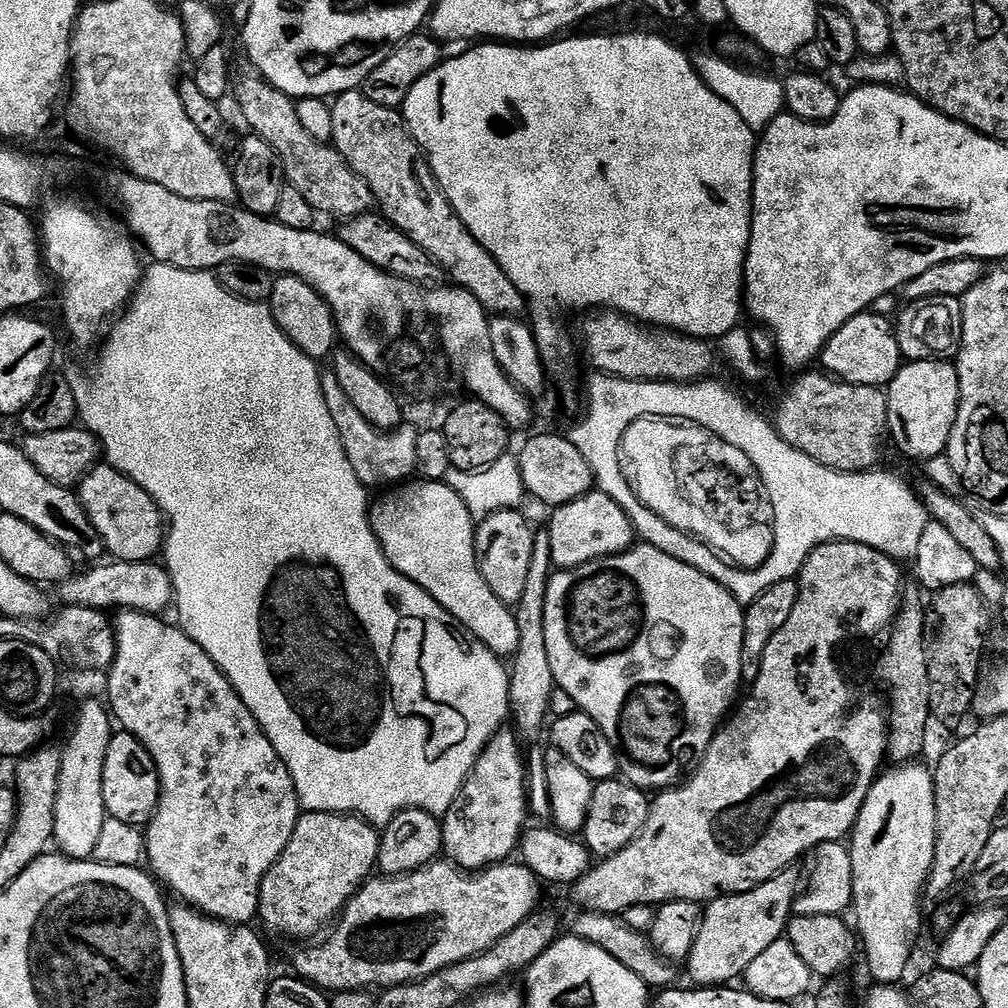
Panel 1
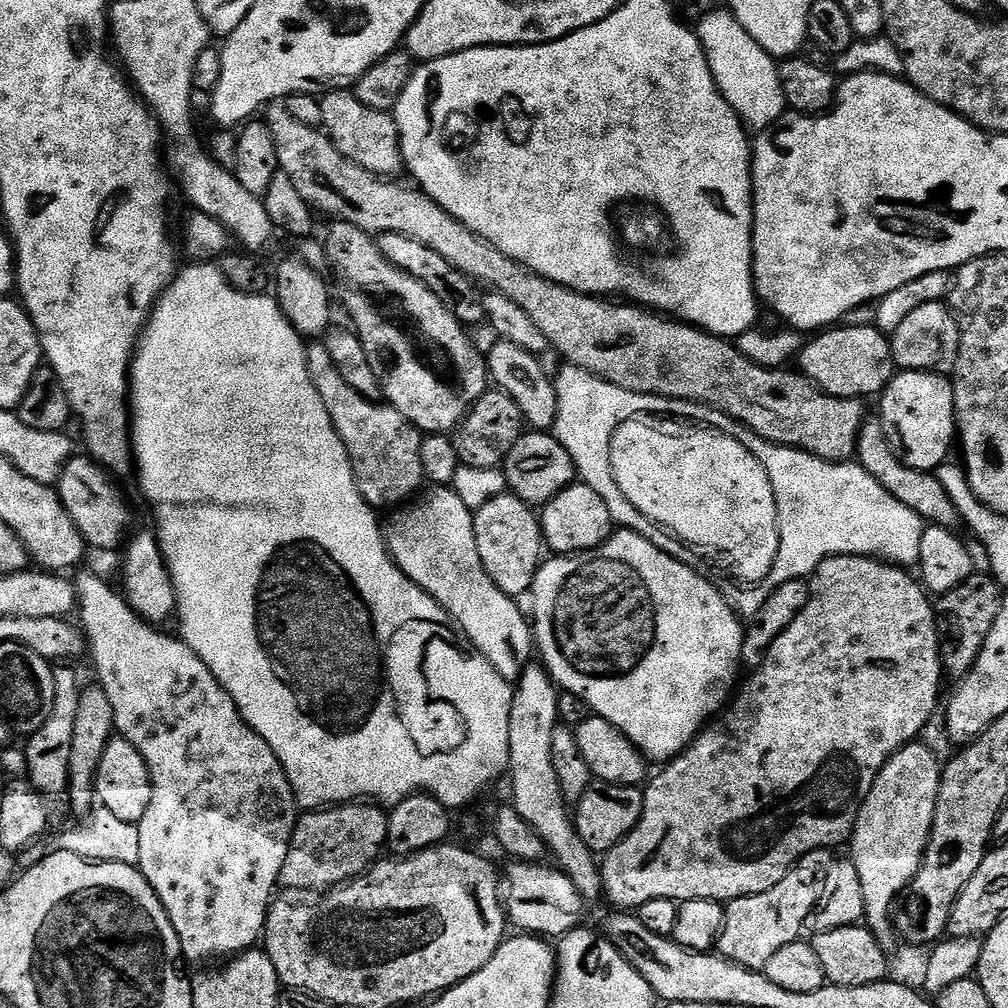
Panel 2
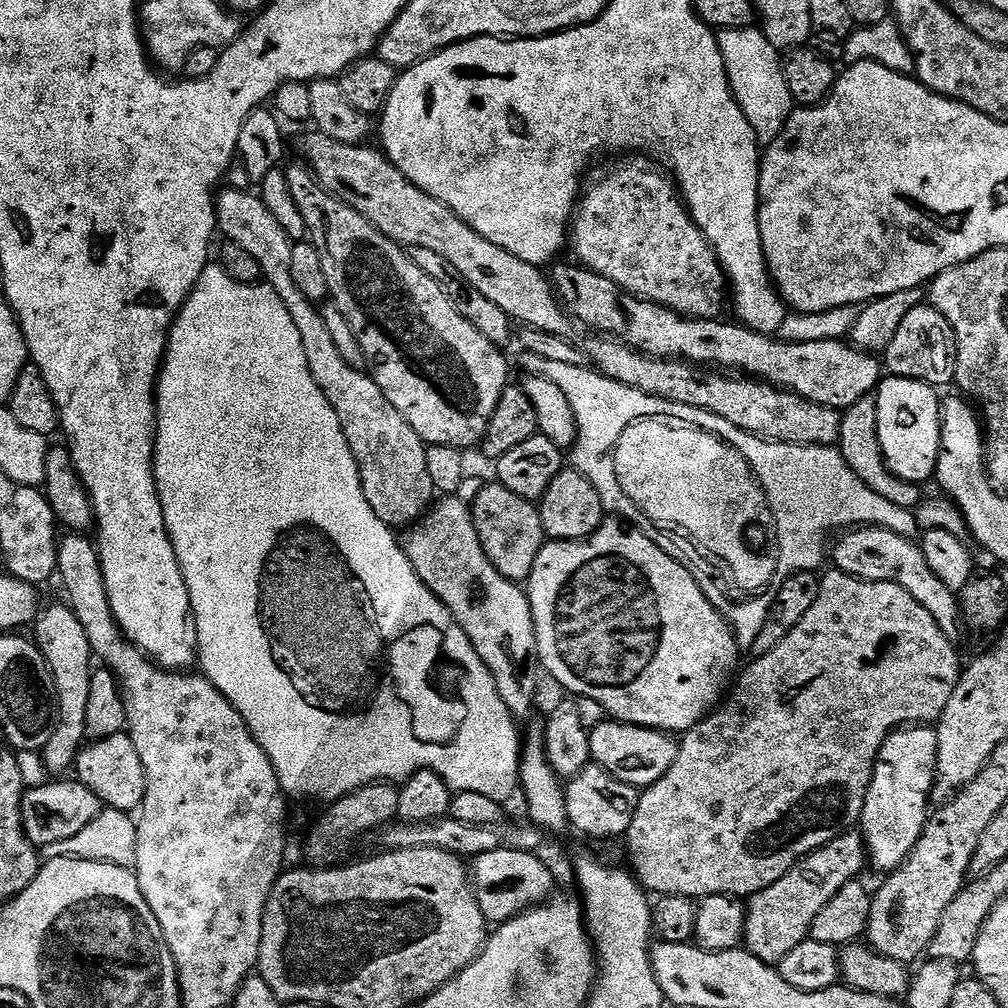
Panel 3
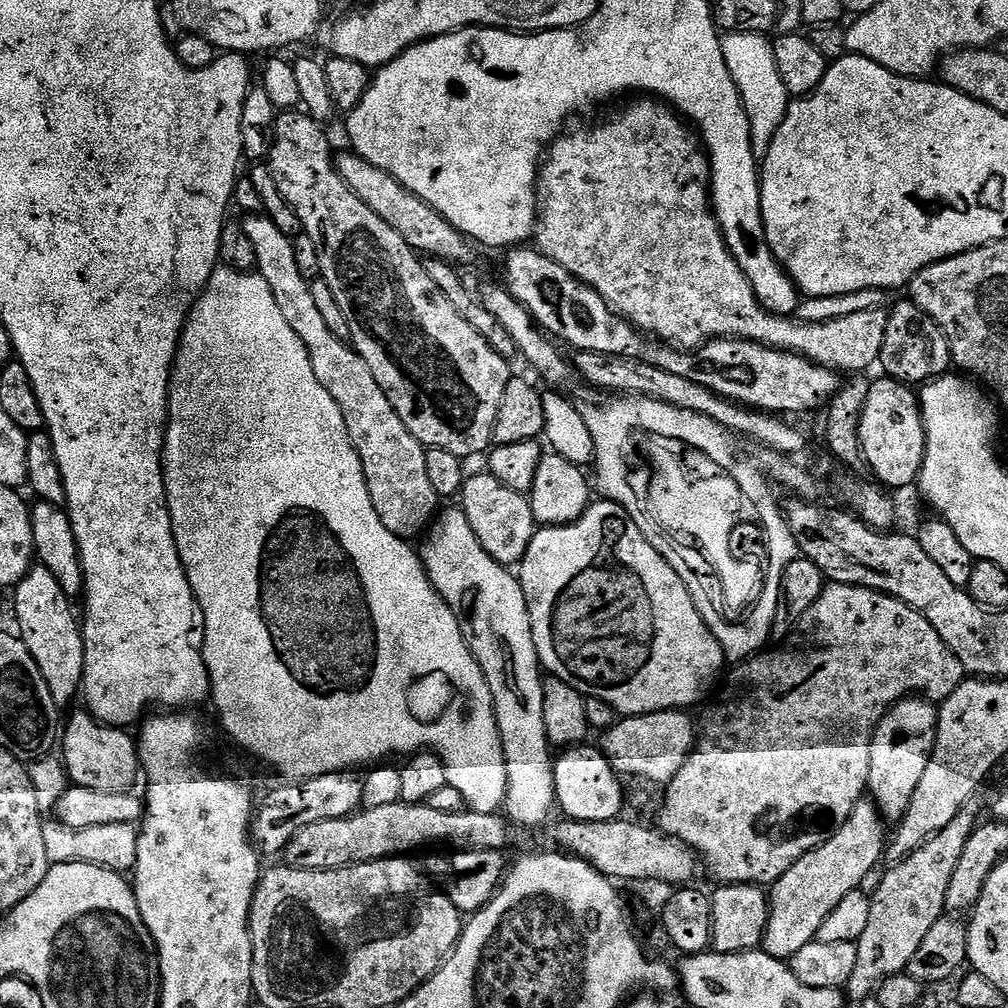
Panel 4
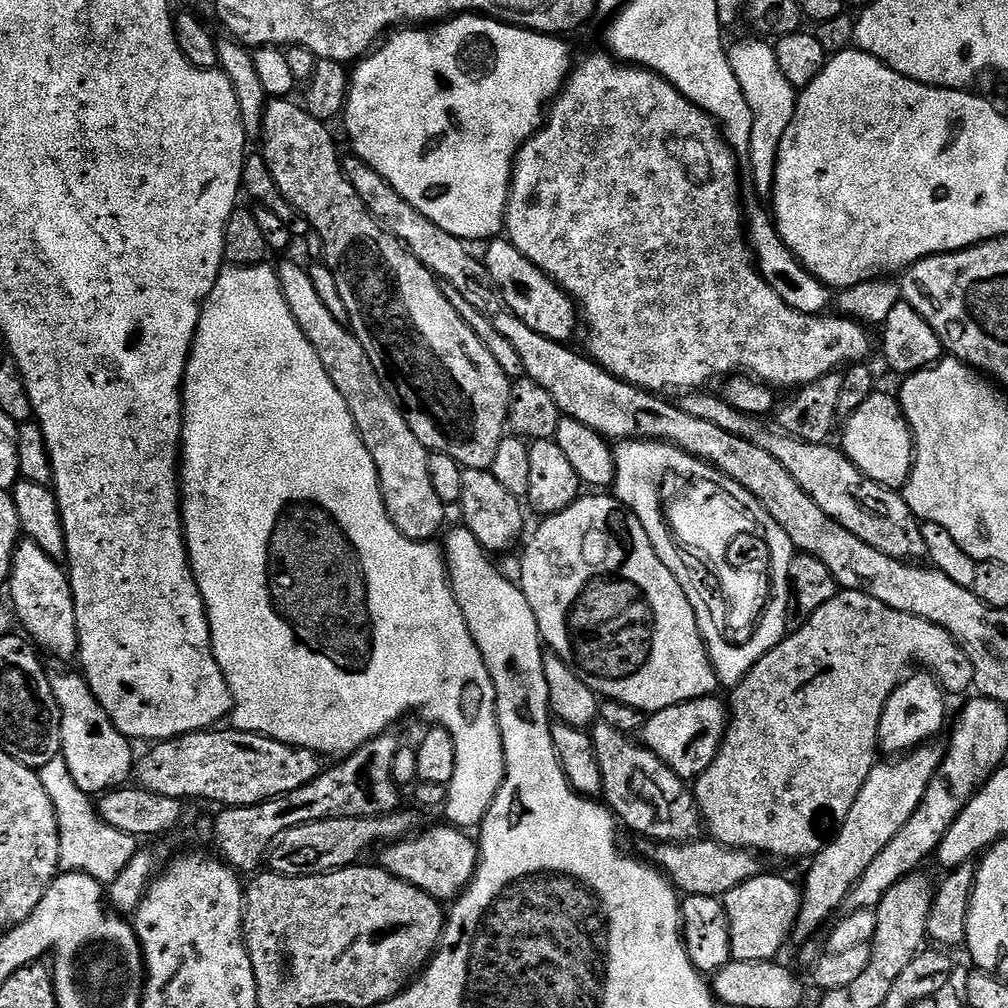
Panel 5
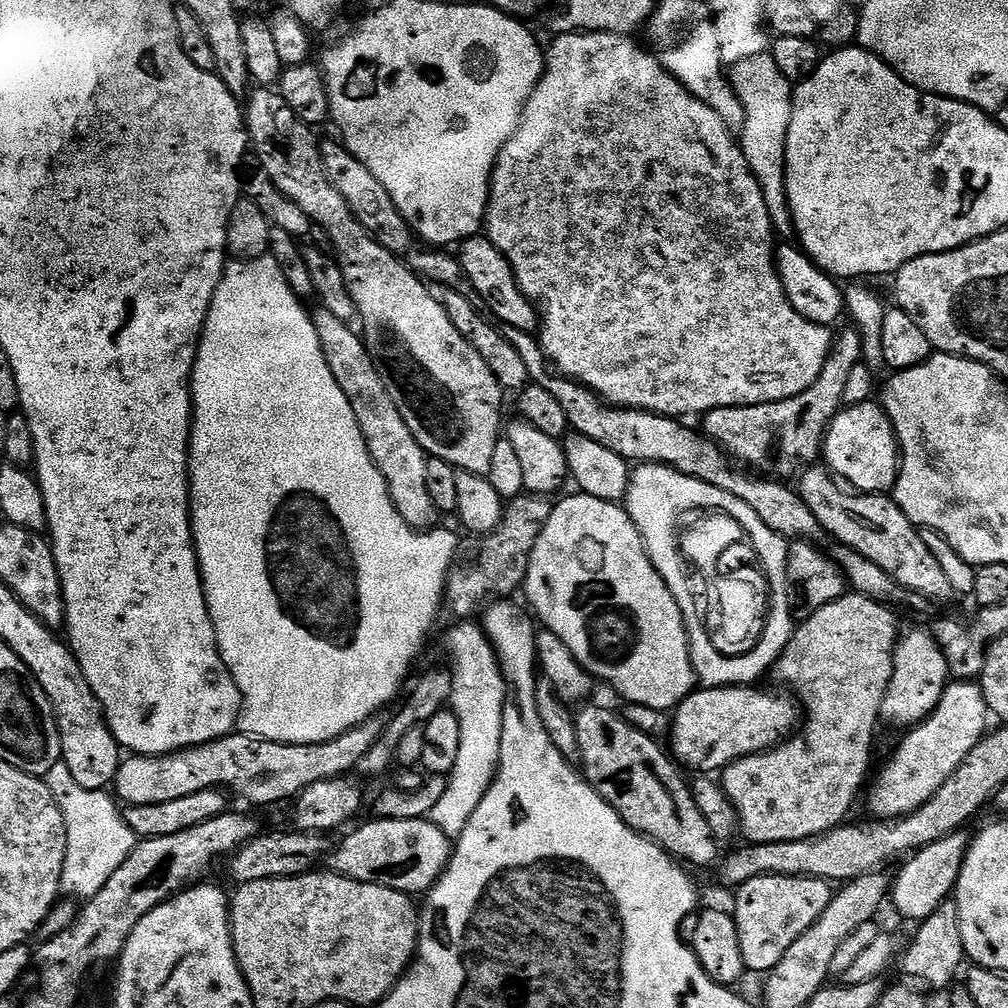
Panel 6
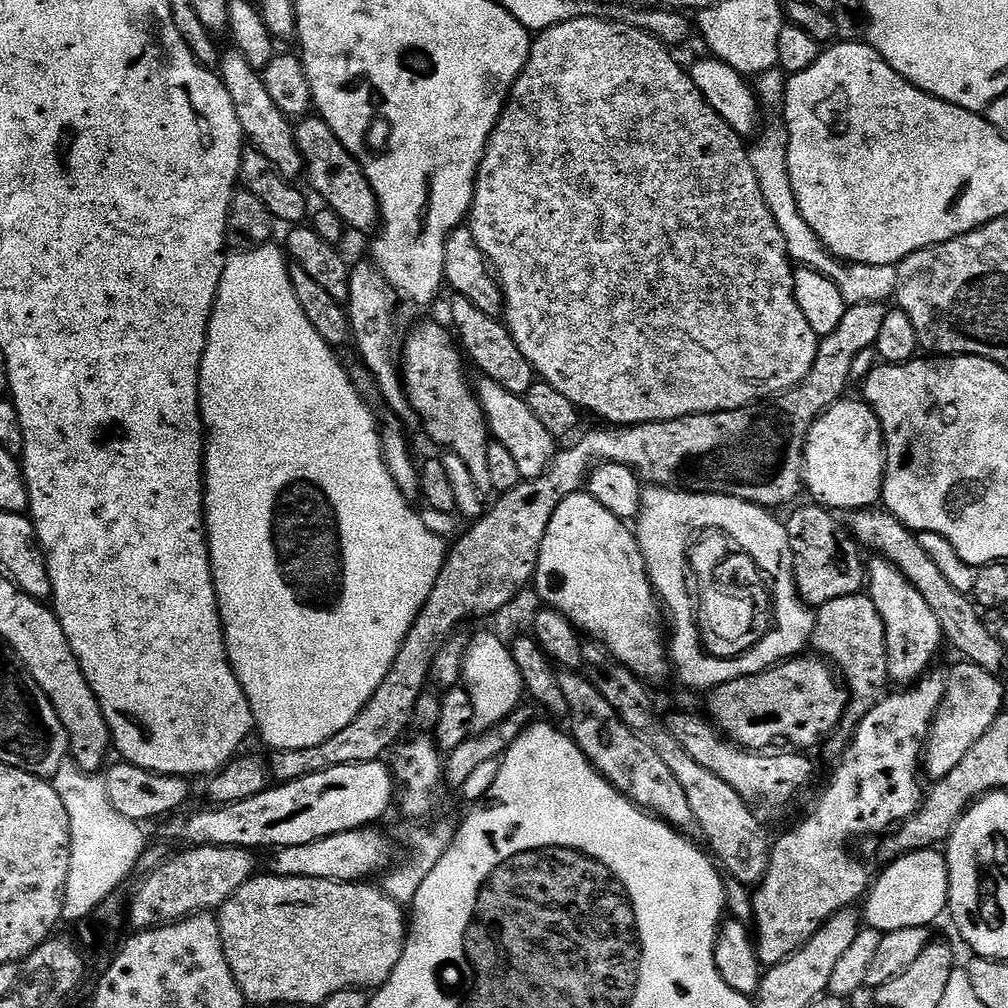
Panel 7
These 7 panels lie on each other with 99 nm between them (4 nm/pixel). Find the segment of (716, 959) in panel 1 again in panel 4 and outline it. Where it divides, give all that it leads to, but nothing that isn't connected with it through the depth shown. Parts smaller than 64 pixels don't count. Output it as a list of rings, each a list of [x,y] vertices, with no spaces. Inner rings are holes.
[[[865,798],[854,806],[850,818],[822,846],[810,850],[782,878],[771,885],[768,897],[768,929],[764,932],[763,951],[788,962],[802,946],[816,939],[822,922],[846,894],[857,891],[860,884],[886,856],[885,821],[871,799]]]

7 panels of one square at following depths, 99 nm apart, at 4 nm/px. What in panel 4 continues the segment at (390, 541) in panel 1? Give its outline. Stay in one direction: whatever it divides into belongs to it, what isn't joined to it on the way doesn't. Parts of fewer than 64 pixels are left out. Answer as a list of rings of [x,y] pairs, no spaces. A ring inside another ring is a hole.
[[[455,507],[448,508],[445,512],[443,509],[439,513],[438,519],[427,529],[423,537],[424,545],[419,545],[418,555],[437,594],[444,599],[446,606],[450,606],[452,613],[460,618],[464,640],[490,686],[500,740],[504,743],[504,761],[508,767],[508,796],[504,800],[503,811],[513,825],[525,824],[528,828],[536,828],[547,822],[548,815],[552,808],[554,812],[557,803],[552,773],[554,752],[548,742],[546,718],[542,714],[544,680],[532,637],[526,598],[519,579],[513,573],[511,576],[508,573],[511,571],[505,565],[494,562],[494,558],[490,558],[490,554],[482,550],[482,542],[478,542],[474,530],[470,530],[470,522],[463,507]]]

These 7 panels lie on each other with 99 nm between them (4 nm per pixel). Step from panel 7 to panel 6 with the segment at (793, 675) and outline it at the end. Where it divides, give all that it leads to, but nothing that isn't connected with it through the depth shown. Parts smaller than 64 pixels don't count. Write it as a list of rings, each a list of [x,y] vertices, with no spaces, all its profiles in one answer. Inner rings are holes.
[[[760,686],[701,687],[693,690],[681,704],[676,705],[676,717],[671,717],[671,755],[685,769],[693,768],[693,773],[716,774],[744,756],[767,752],[783,744],[797,731],[802,716],[797,701],[791,695],[783,695],[763,692]]]

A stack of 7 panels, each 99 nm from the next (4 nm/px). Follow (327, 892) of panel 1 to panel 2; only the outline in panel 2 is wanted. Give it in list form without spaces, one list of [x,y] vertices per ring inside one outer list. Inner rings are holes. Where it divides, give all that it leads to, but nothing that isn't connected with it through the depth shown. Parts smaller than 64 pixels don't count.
[[[349,802],[343,806],[332,806],[327,810],[308,810],[296,821],[296,828],[292,831],[293,845],[288,849],[288,857],[280,871],[280,884],[328,884],[324,886],[339,886],[347,884],[349,880],[354,880],[358,876],[363,876],[373,864],[381,859],[380,847],[383,849],[388,842],[388,812],[383,807],[373,806],[368,802]]]

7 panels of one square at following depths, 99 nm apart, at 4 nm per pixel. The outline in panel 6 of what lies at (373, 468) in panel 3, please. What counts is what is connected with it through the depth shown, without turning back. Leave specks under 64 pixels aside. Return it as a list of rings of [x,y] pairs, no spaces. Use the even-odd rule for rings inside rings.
[[[323,306],[317,307],[317,312],[313,311],[311,318],[318,330],[318,342],[322,346],[326,366],[330,366],[330,374],[334,374],[338,386],[342,386],[342,394],[346,394],[354,410],[354,418],[358,418],[362,438],[366,438],[366,446],[370,450],[370,458],[382,474],[398,514],[411,528],[431,530],[437,527],[439,520],[436,519],[441,519],[442,513],[434,506],[434,498],[430,498],[430,493],[426,491],[426,462],[429,455],[418,442],[418,438],[410,434],[410,426],[406,426],[406,418],[398,414],[398,406],[394,406],[394,398],[390,398],[390,390],[386,390],[386,382],[382,382],[382,374],[378,374],[378,366],[374,366],[370,358],[368,348],[364,345],[363,335],[349,321],[334,318],[334,314],[330,314],[330,310],[326,310]]]

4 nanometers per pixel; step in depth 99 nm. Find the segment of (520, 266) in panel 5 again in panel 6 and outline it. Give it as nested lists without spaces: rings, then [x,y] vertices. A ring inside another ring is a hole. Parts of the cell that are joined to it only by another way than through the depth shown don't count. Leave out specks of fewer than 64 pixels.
[[[477,234],[470,237],[459,245],[458,251],[460,251],[458,259],[463,279],[465,281],[468,279],[472,283],[473,290],[484,299],[485,305],[483,304],[483,307],[501,325],[514,330],[535,333],[538,328],[538,309],[535,303],[518,286],[510,262],[495,248],[487,235]]]

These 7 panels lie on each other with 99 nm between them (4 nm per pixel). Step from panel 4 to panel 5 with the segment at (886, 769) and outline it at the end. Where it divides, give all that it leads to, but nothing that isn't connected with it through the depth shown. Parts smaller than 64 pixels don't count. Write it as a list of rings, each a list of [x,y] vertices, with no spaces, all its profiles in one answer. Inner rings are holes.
[[[927,670],[917,671],[901,680],[882,710],[876,735],[879,751],[888,752],[884,754],[907,754],[913,748],[927,745],[931,741],[928,739],[938,735],[944,728],[944,715],[948,712],[944,699],[946,699],[944,689],[941,688],[936,677]]]

